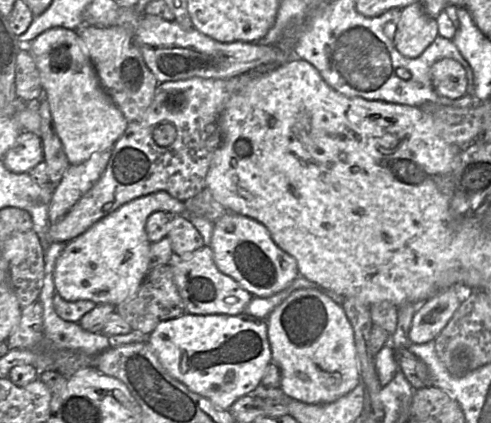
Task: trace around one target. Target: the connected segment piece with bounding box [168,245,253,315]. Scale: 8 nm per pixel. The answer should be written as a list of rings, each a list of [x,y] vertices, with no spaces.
[[[204,245],[198,250],[183,256],[173,256],[172,262],[168,264],[172,266],[174,281],[186,313],[238,315],[244,313],[246,306],[253,297],[233,278],[217,268],[213,252],[208,246]]]

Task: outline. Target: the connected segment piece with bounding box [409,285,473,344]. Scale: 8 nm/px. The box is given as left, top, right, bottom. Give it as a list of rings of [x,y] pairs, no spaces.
[[[455,285],[418,305],[409,331],[410,342],[422,344],[435,340],[460,305],[472,293],[473,289]]]

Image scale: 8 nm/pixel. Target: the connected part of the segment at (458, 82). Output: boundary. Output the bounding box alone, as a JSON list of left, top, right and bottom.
[430,59,467,100]

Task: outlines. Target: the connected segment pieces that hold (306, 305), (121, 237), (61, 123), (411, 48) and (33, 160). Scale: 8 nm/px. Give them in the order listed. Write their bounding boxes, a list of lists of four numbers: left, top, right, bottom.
[[267,289,360,404],[55,192,185,307],[28,27,128,165],[394,1,438,58],[2,131,43,173]]

